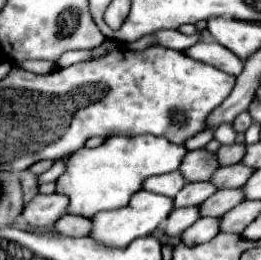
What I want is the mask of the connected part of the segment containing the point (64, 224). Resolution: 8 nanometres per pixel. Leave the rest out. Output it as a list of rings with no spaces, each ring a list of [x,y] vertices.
[[[66,214],[54,224],[54,230],[64,236],[88,236],[92,230],[92,220],[84,216]]]

